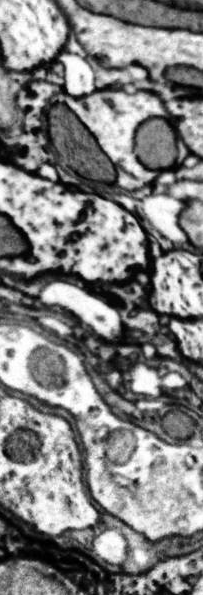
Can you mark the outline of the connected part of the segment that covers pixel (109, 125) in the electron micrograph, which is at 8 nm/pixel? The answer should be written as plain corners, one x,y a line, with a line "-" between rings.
101,89
95,91
91,95
85,97
71,97
67,93
57,93
53,97
55,103
65,103
77,117
79,121
89,129
89,133
95,137
97,145
101,147
101,151
111,159
111,163
117,169
117,181
115,185
125,189
125,191
135,191
141,189
145,185
151,185
159,171
151,171
147,167
143,167
135,155
135,131
137,127
151,119
151,117
169,117
169,113
165,111
161,99
149,91
135,91
135,93
127,93
123,89

